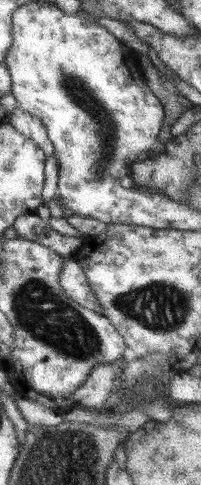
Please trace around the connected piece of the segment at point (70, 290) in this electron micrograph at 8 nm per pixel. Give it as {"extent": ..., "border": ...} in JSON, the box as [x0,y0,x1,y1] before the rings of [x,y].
{"extent":[59,257,104,315],"border":[[[73,257],[64,258],[59,281],[70,299],[82,307],[104,315],[104,311],[102,311],[102,307],[100,307],[100,303],[98,303],[98,299],[96,299],[96,295],[84,275],[82,266]]]}

